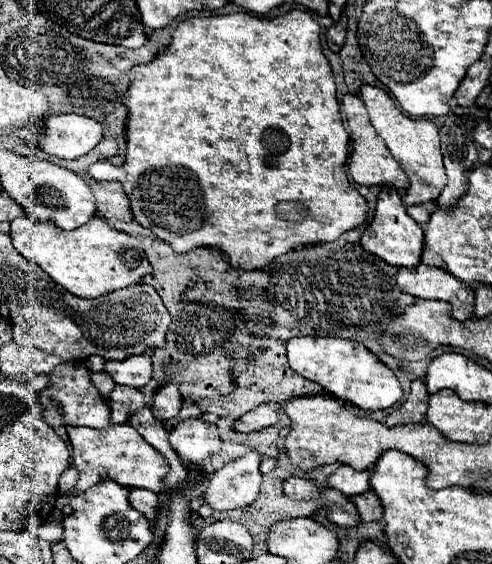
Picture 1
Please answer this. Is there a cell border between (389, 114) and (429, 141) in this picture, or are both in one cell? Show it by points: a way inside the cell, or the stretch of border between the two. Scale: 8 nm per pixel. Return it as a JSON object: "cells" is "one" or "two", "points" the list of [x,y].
{"cells":"one","points":[[399,129]]}

